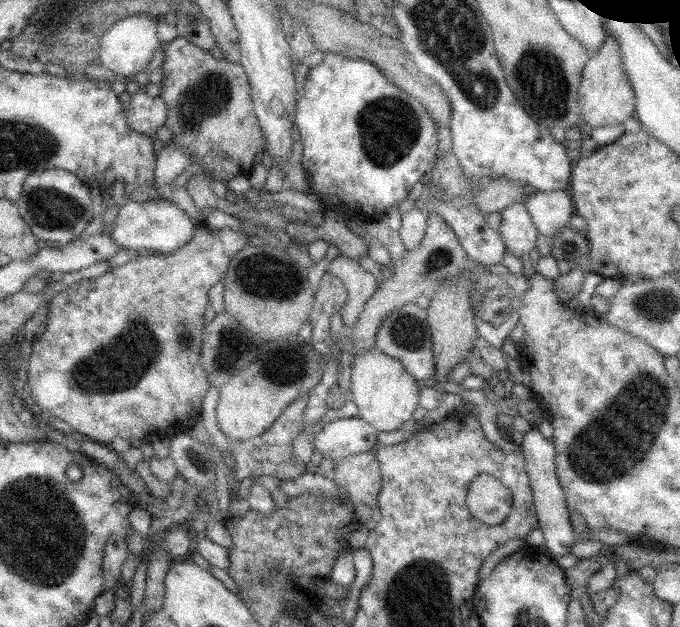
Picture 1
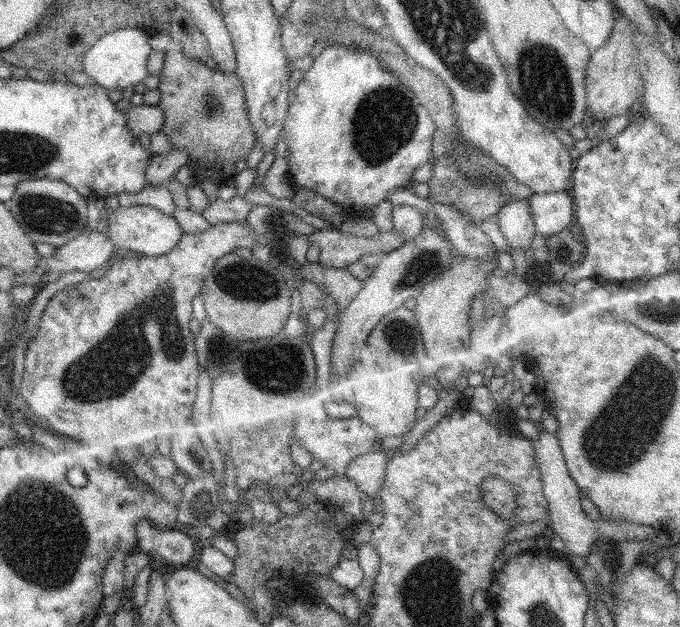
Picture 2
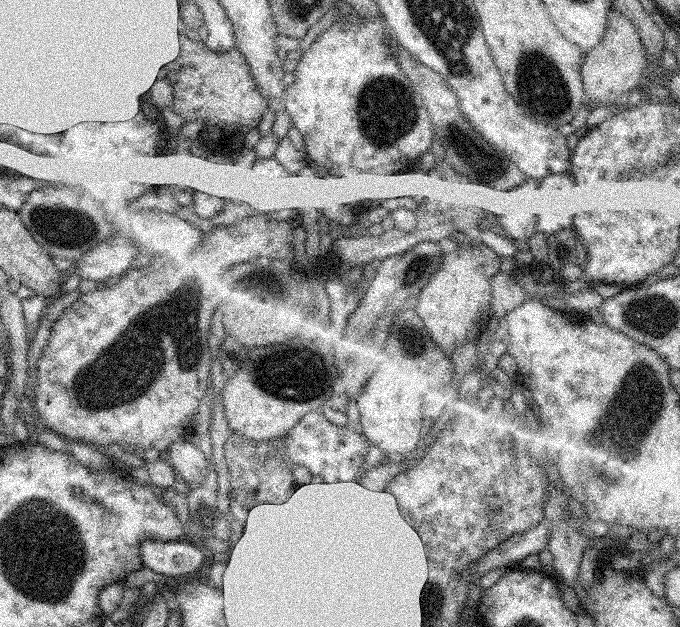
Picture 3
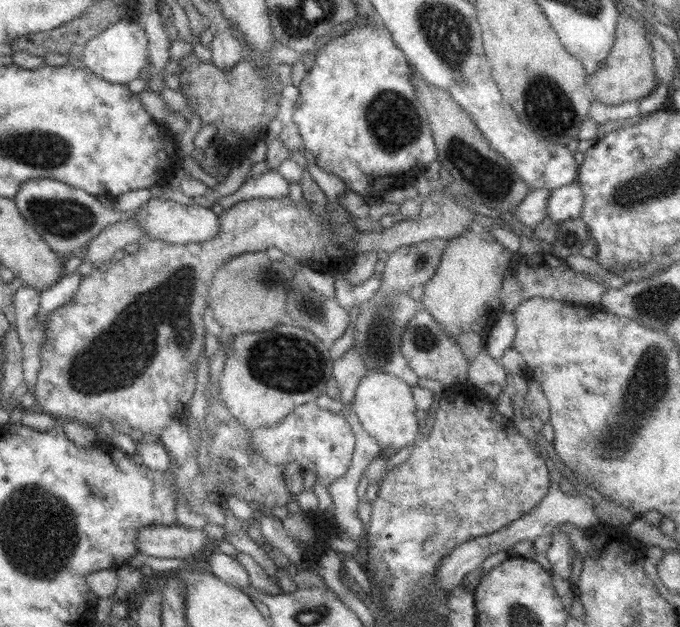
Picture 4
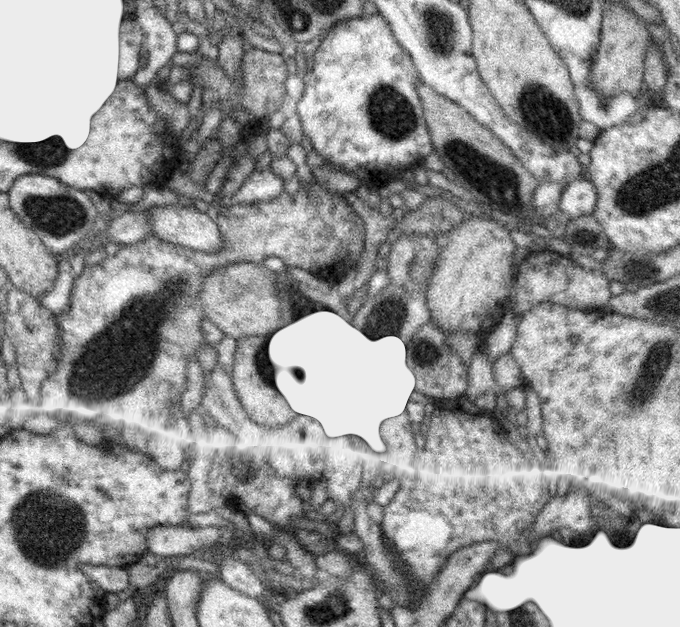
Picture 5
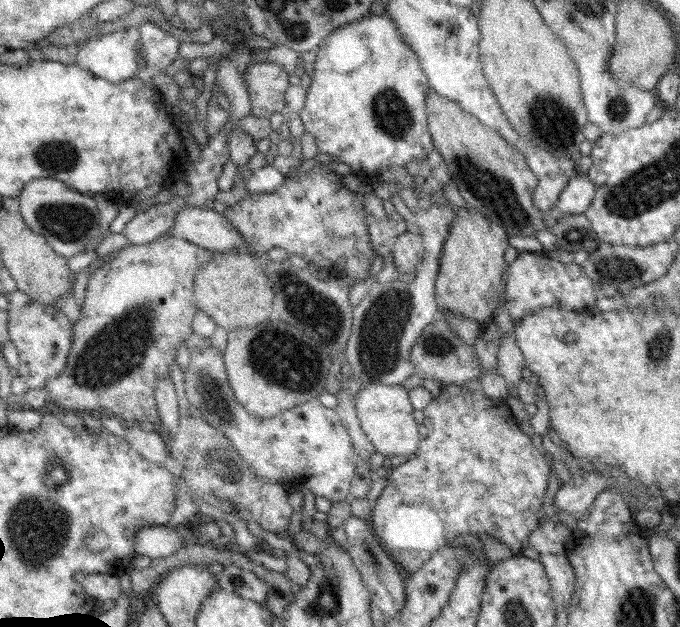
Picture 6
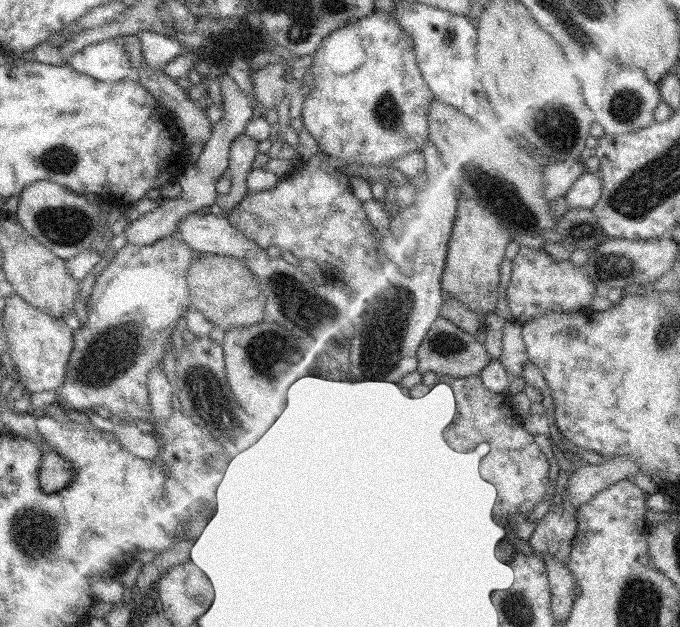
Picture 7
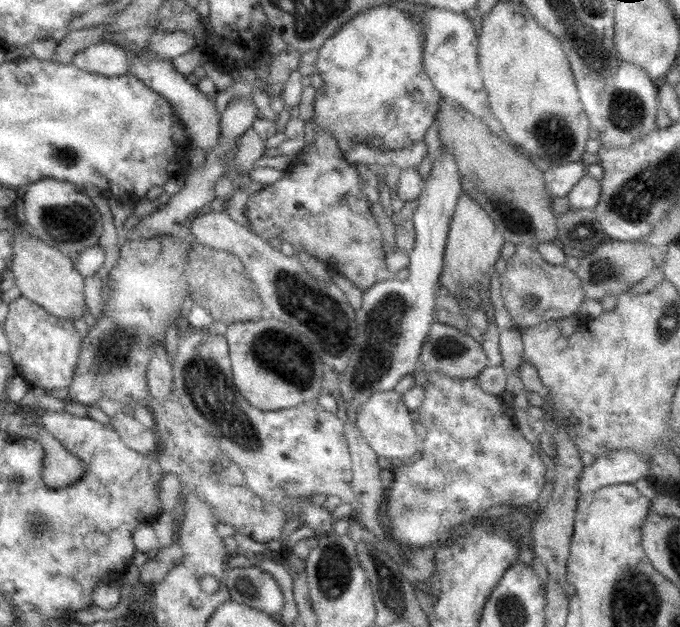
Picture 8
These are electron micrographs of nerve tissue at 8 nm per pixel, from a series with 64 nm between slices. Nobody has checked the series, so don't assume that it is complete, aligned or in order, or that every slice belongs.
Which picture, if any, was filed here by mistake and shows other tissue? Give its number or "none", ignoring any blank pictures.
none

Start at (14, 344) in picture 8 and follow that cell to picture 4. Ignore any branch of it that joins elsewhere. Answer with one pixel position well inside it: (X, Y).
(31, 331)

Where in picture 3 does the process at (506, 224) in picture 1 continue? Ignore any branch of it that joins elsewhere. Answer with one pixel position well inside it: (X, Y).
(518, 223)

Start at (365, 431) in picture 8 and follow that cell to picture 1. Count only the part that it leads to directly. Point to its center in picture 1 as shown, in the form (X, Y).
(387, 395)

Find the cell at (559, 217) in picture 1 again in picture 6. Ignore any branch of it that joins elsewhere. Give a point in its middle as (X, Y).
(577, 197)

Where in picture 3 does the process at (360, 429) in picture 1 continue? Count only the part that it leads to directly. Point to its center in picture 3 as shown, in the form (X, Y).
(337, 453)

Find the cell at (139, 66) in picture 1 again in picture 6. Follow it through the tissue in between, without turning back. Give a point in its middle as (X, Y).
(114, 57)

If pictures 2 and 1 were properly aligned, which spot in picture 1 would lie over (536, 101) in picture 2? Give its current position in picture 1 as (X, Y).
(536, 109)

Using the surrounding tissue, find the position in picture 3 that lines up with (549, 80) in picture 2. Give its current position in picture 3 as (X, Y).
(543, 76)

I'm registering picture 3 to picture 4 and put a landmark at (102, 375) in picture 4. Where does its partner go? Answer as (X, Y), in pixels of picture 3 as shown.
(107, 388)

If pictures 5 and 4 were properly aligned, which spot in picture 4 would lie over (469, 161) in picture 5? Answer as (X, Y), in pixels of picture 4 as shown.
(469, 166)

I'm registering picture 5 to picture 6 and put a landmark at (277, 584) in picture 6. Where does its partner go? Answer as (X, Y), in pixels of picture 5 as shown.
(282, 586)

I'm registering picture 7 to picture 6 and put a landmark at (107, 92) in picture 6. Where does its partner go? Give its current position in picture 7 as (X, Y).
(104, 95)

